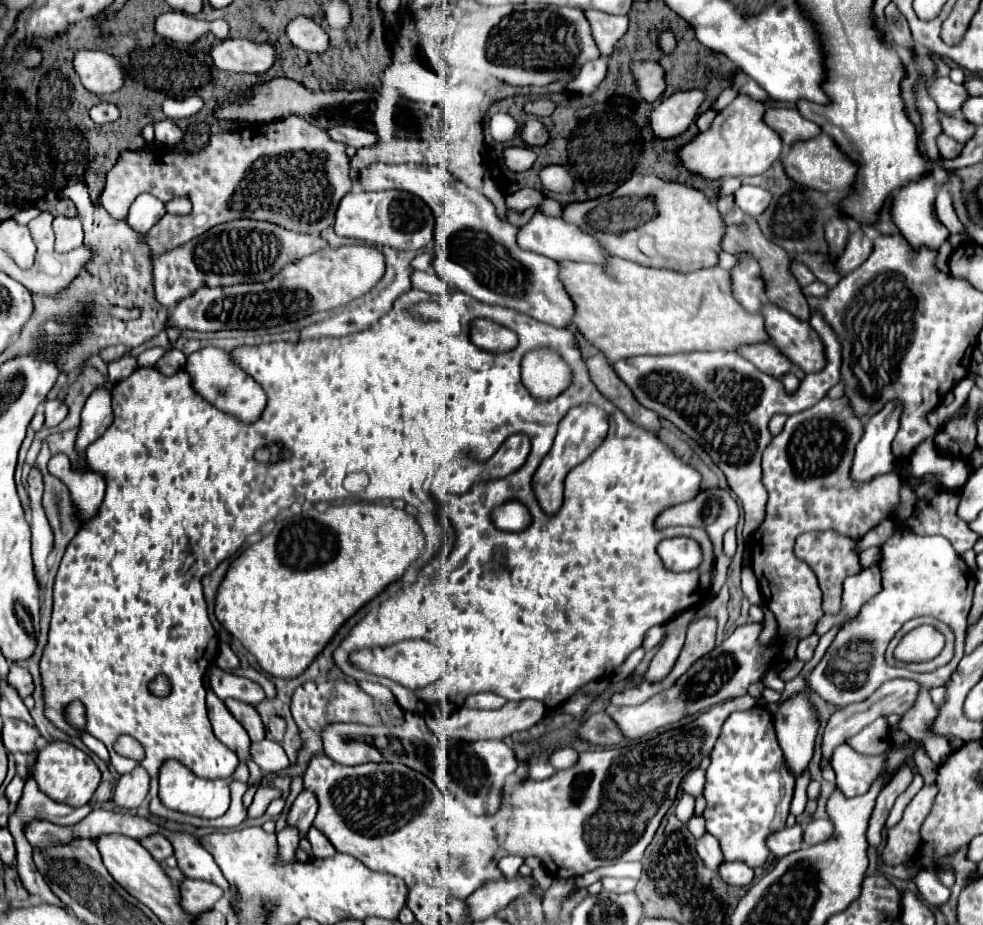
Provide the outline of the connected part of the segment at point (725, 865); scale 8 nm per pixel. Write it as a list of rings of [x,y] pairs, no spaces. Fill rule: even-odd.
[[[723,861],[723,863],[719,865],[719,875],[721,875],[721,879],[725,879],[729,885],[739,885],[739,887],[743,887],[743,885],[751,883],[751,879],[753,879],[753,869],[747,867],[745,863],[741,863],[741,861]]]

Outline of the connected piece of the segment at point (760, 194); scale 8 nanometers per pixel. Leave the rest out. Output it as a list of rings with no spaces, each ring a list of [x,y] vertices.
[[[741,185],[733,195],[737,201],[737,207],[747,217],[757,217],[759,213],[763,213],[765,207],[769,205],[769,197],[771,197],[767,189],[753,187],[753,185]]]

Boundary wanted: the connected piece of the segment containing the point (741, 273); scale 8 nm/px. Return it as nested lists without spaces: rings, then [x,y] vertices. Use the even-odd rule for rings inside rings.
[[[745,251],[737,253],[737,265],[731,269],[731,293],[747,313],[757,313],[761,309],[761,269],[759,263],[753,261],[753,257],[749,257]]]

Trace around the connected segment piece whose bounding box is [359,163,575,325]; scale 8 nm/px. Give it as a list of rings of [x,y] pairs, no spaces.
[[[373,165],[361,173],[359,181],[365,191],[381,189],[405,189],[413,195],[419,195],[435,213],[437,219],[437,241],[435,241],[435,273],[413,271],[411,283],[415,289],[421,289],[431,295],[447,295],[449,285],[455,285],[459,291],[475,297],[487,305],[503,305],[543,323],[567,325],[573,317],[573,303],[557,279],[557,263],[543,255],[523,251],[515,243],[517,227],[509,221],[497,217],[495,205],[479,191],[469,189],[447,169],[429,167],[429,165]]]

